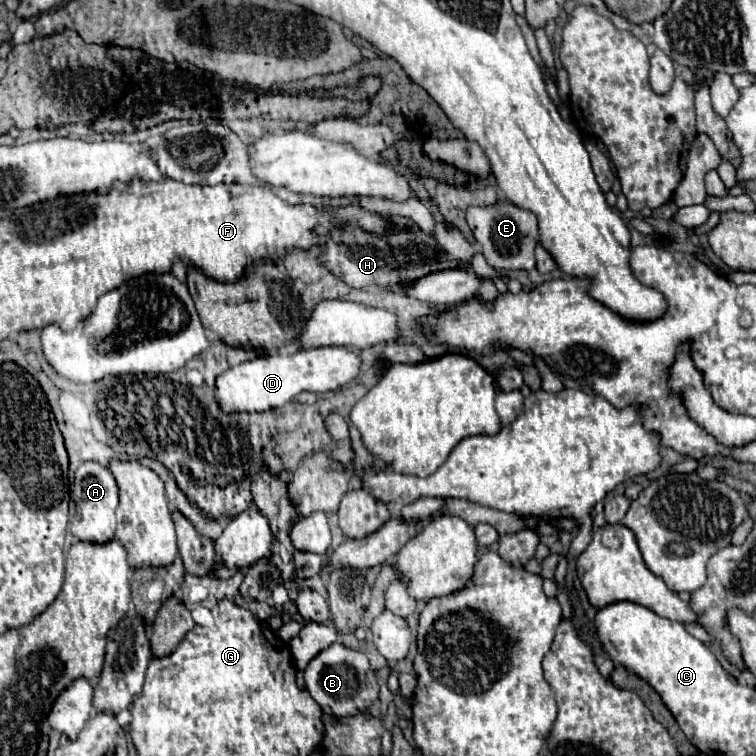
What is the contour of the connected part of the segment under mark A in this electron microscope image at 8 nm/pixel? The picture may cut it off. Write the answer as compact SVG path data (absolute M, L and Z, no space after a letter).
M84 462L74 474L74 504L76 504L76 514L70 524L72 534L78 540L84 542L108 542L114 538L116 530L116 506L118 506L118 486L108 470L108 466L102 466L98 462Z

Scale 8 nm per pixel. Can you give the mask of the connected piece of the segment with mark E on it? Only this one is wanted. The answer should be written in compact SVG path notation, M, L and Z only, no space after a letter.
M498 200L492 206L468 206L468 226L486 258L496 270L532 270L536 268L534 248L538 244L538 222L528 210L518 208L508 200Z

